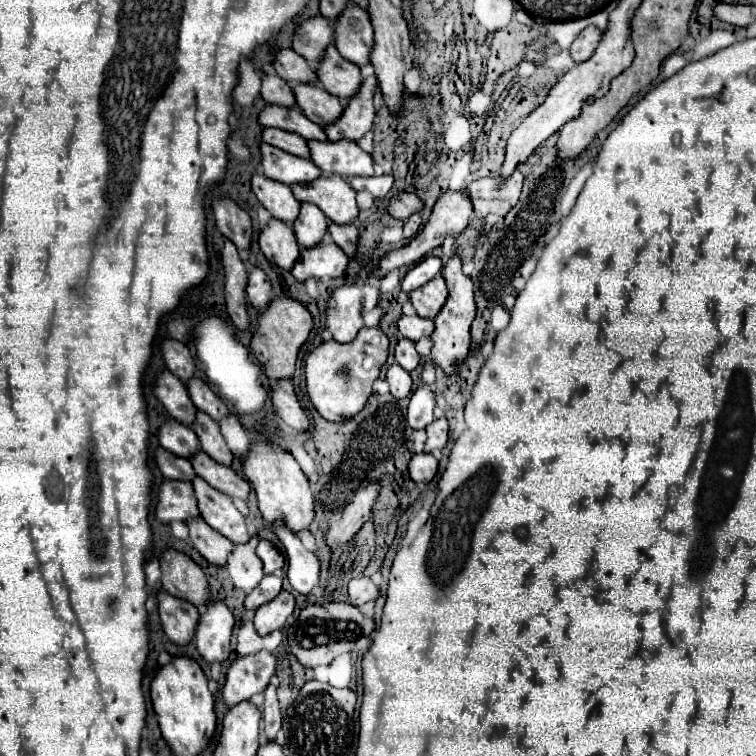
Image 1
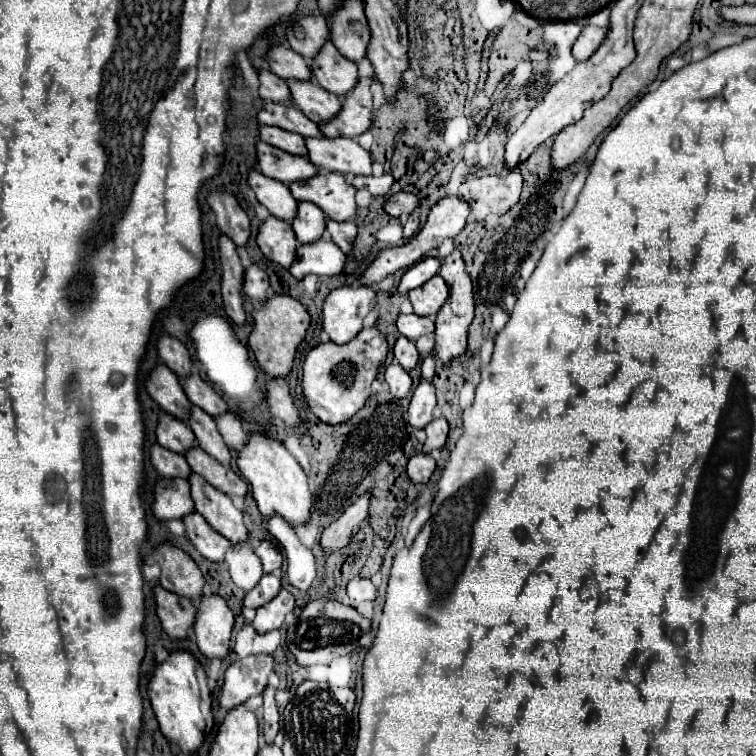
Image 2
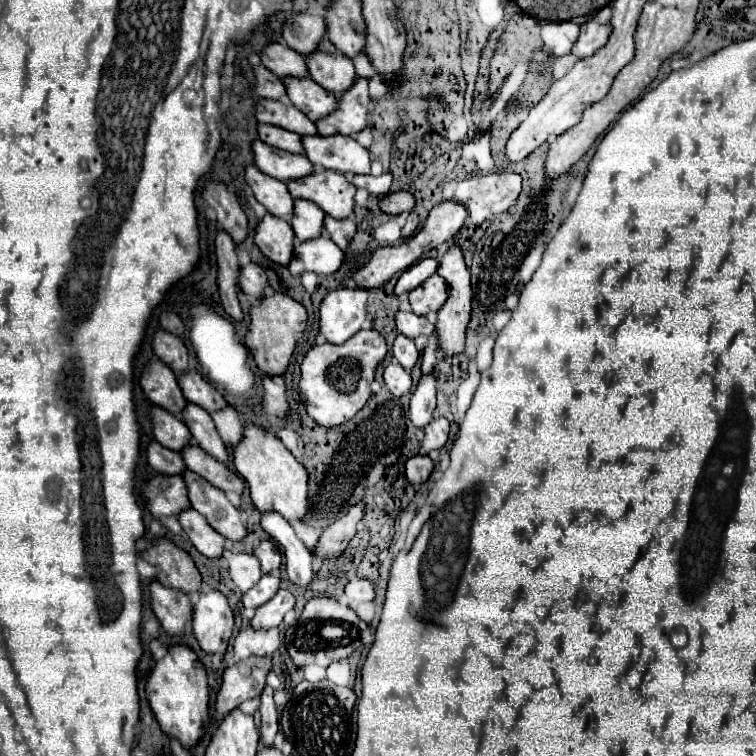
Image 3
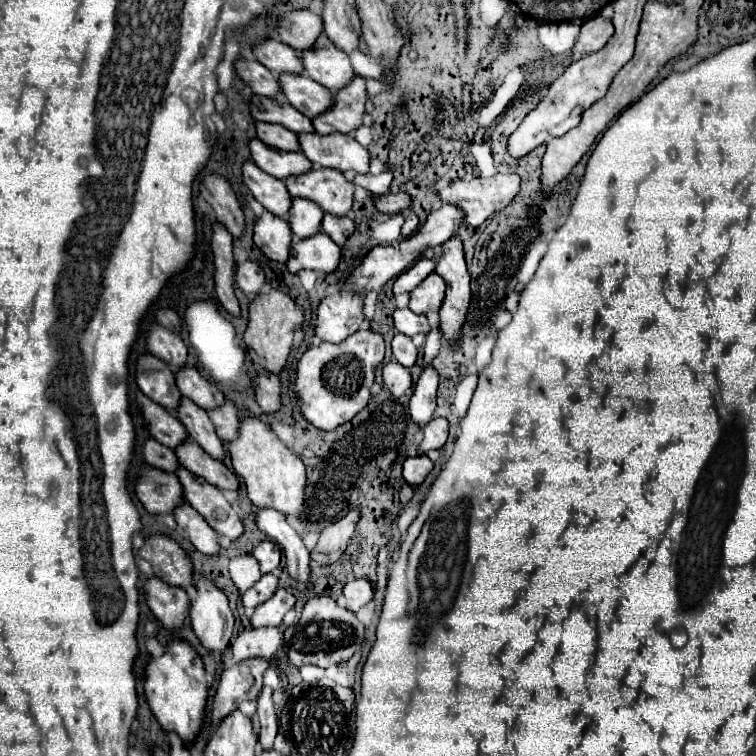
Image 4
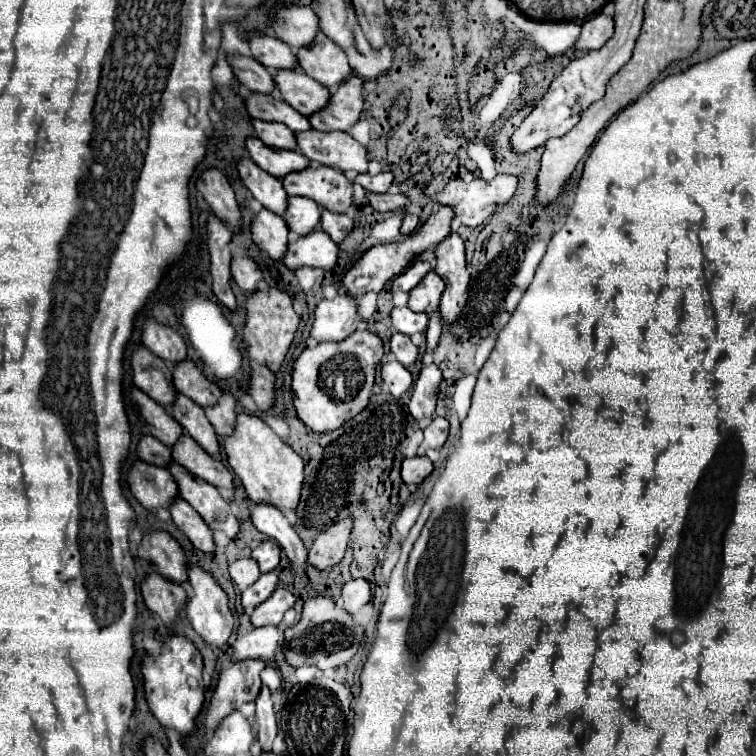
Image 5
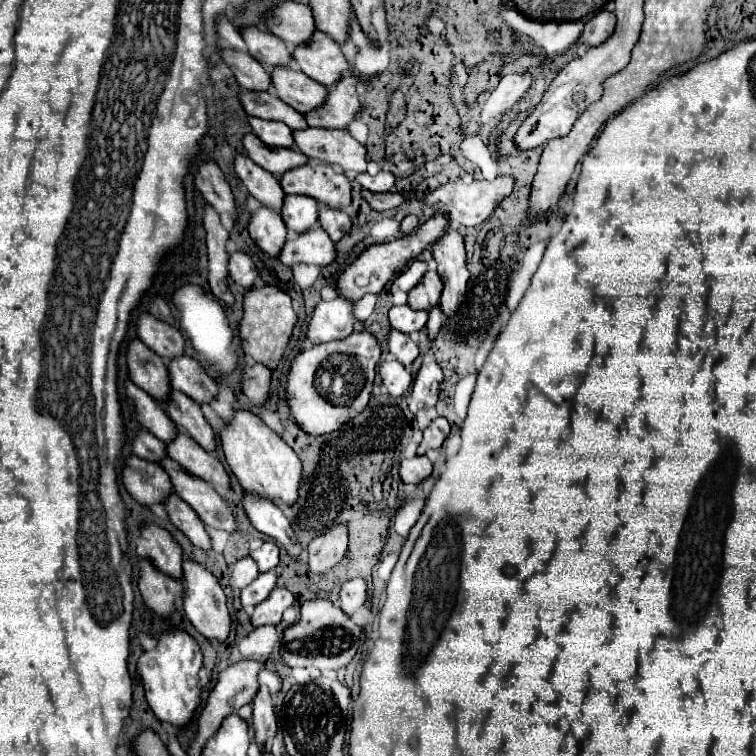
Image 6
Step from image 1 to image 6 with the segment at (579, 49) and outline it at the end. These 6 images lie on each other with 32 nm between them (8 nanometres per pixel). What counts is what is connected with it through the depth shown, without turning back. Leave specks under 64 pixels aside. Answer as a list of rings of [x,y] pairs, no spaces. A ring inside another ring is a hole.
[[[600,10],[596,16],[592,16],[586,22],[586,28],[582,32],[582,40],[588,46],[598,46],[598,44],[606,42],[614,34],[614,28],[616,28],[614,14],[608,12],[608,10]]]

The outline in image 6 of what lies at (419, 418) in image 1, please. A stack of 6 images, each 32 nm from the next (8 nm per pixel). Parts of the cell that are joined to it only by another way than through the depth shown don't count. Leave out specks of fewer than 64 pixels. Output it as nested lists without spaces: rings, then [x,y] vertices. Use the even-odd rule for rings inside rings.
[[[426,360],[418,374],[416,380],[412,384],[412,392],[410,392],[410,410],[416,414],[418,404],[426,404],[426,406],[434,406],[438,400],[438,388],[444,380],[442,368],[438,366],[436,360]]]

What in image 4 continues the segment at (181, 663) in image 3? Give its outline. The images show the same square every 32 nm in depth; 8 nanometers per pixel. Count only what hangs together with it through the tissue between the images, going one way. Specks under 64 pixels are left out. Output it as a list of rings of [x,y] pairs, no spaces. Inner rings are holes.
[[[182,638],[170,640],[160,658],[148,660],[144,674],[146,674],[146,682],[144,682],[146,700],[160,726],[164,730],[174,730],[184,742],[194,740],[194,736],[200,732],[206,698],[208,698],[204,664],[198,652],[194,650],[194,646]]]

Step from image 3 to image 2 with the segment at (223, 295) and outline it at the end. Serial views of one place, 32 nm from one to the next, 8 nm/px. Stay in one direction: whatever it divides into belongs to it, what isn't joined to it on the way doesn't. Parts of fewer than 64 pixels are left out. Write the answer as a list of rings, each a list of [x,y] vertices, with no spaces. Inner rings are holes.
[[[220,234],[218,238],[218,254],[220,254],[220,266],[222,266],[222,300],[224,300],[224,310],[232,318],[234,324],[244,324],[246,314],[242,308],[242,274],[244,268],[238,260],[236,254],[236,244]]]

